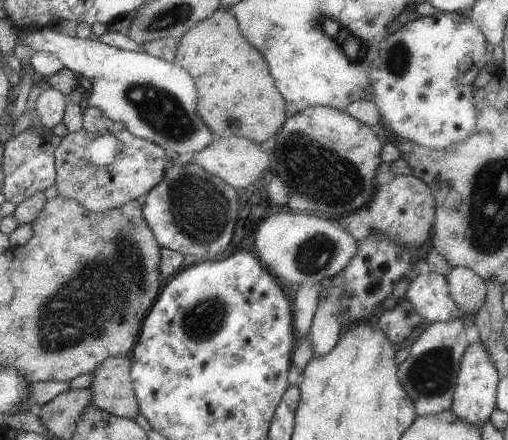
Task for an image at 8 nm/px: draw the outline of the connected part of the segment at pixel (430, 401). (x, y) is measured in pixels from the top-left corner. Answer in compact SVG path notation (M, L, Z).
M459 319L431 322L413 341L405 360L398 364L399 382L414 403L417 416L433 415L451 407L461 355L469 345L463 327Z

